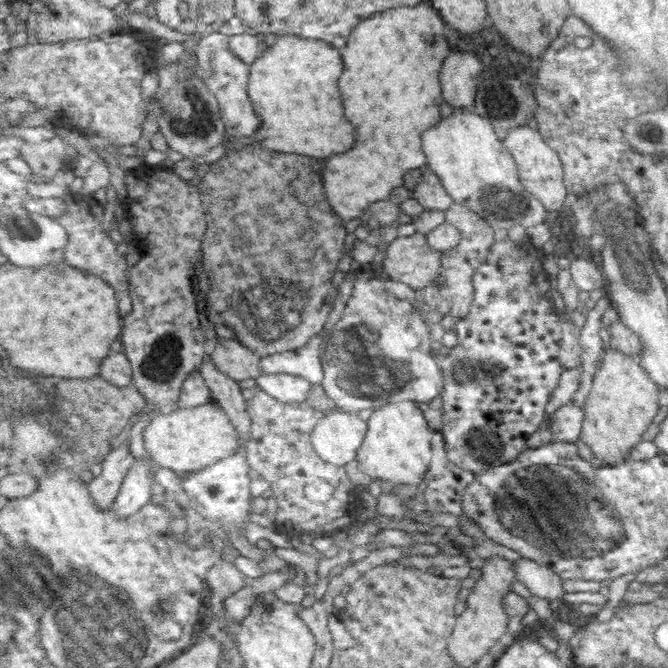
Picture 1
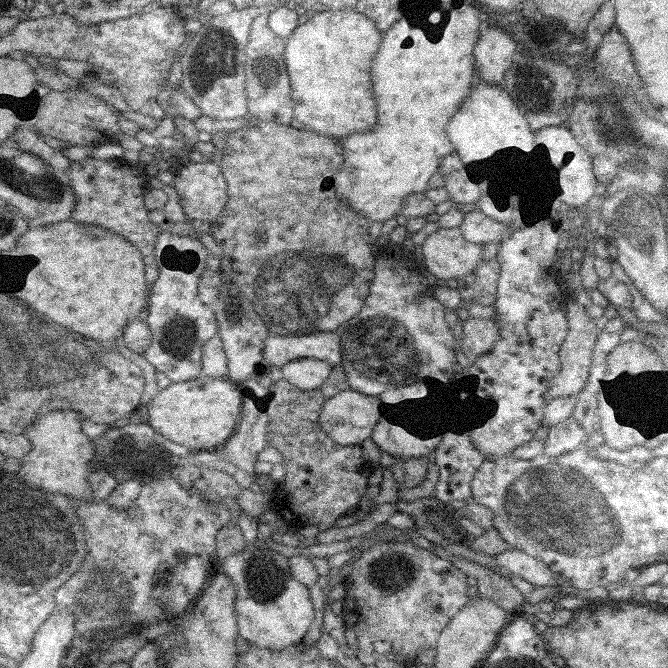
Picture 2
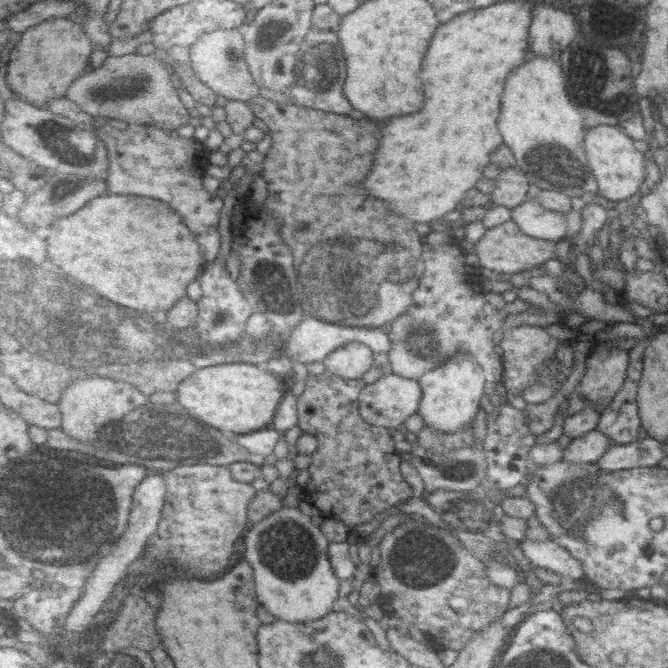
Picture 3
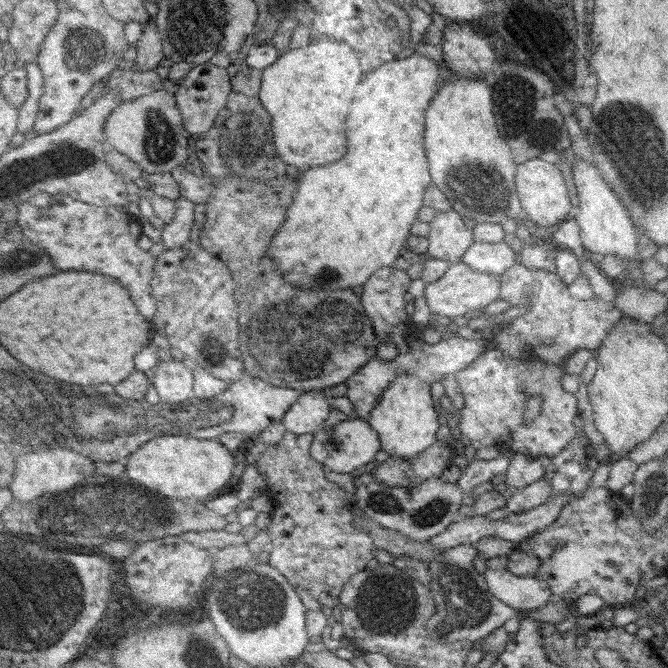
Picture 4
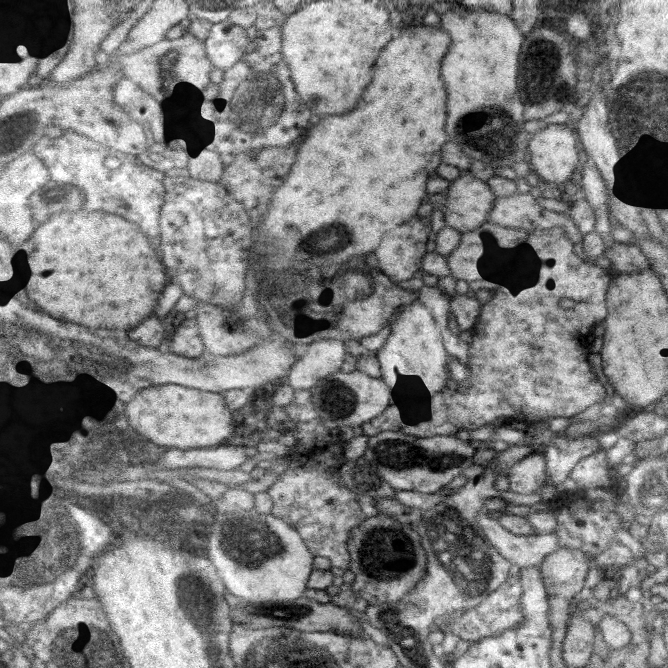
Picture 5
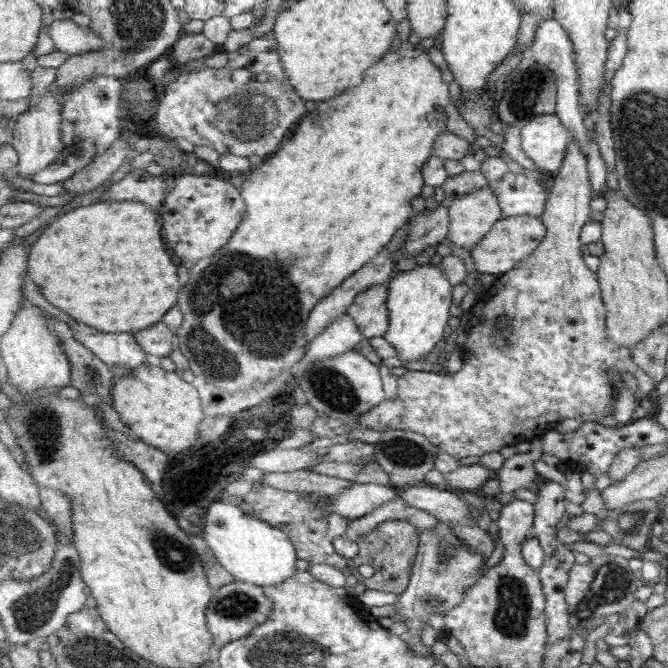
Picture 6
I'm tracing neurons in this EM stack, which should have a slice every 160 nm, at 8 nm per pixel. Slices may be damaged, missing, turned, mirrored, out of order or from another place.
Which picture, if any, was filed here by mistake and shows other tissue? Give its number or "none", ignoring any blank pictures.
none

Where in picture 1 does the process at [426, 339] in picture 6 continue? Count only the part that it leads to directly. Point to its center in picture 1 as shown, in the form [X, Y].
[399, 449]

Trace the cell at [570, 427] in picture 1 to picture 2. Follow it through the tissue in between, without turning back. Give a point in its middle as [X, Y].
[570, 436]

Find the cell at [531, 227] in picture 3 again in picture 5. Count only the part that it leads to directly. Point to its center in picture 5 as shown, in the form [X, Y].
[521, 213]

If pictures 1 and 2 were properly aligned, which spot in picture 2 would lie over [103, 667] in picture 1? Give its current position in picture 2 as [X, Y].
[101, 636]

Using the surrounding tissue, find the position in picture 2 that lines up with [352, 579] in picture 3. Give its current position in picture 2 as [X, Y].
[323, 591]

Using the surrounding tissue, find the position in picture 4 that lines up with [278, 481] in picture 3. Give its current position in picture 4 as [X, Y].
[240, 545]

